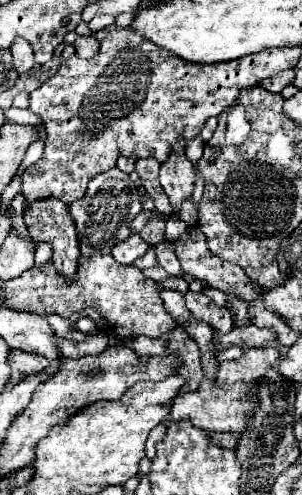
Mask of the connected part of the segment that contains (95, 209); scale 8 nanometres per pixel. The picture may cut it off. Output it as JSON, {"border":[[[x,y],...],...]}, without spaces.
{"border":[[[112,167],[106,173],[98,173],[98,177],[90,181],[86,195],[70,205],[70,215],[74,217],[80,239],[80,253],[84,257],[90,257],[94,253],[110,255],[114,245],[130,235],[130,223],[140,211],[142,201],[138,195],[138,185],[134,185],[124,171]]]}

